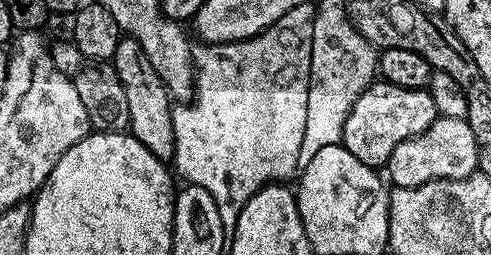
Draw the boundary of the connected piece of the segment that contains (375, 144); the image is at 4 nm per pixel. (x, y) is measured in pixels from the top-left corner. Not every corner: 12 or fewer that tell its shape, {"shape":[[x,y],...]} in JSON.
{"shape":[[376,79],[350,107],[342,144],[384,167],[437,116],[427,88]]}

